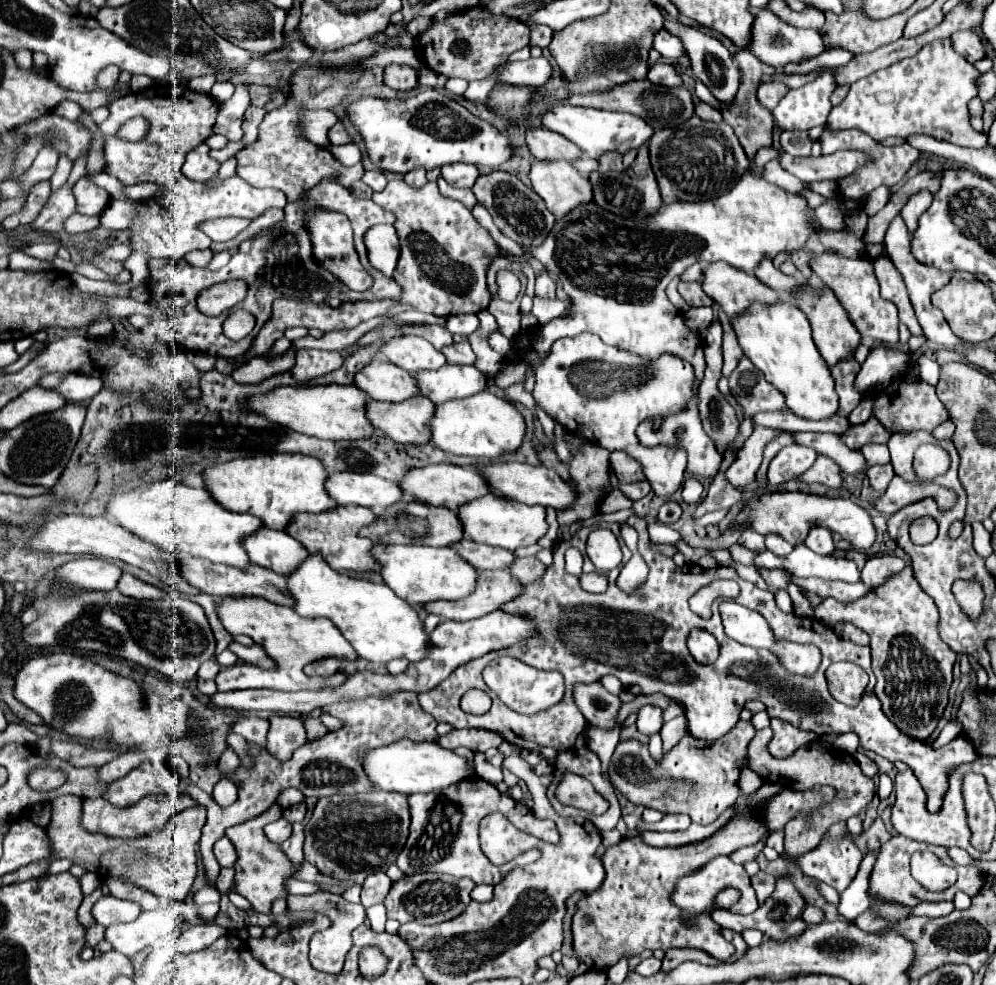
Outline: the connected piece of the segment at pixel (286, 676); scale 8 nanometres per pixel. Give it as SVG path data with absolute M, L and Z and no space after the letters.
M226 596L216 602L216 614L222 622L222 626L230 634L246 634L254 642L262 644L268 656L278 664L276 672L258 668L249 663L236 664L231 668L226 668L218 672L216 684L220 692L226 690L242 690L242 688L269 688L286 692L300 690L322 690L330 686L340 686L344 684L344 678L348 674L344 670L338 670L336 674L324 678L324 680L310 680L303 672L302 668L318 658L326 656L336 656L336 658L346 658L354 660L356 654L352 652L352 646L344 636L340 636L338 628L324 618L302 618L298 616L292 608L272 604L260 596Z

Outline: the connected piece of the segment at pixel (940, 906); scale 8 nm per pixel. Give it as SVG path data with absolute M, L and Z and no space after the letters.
M924 902L924 904L918 904L916 908L912 908L910 912L914 916L936 916L936 914L950 914L954 910L954 904L952 902Z

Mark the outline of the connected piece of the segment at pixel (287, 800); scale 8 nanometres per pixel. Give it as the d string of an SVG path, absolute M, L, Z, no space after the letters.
M286 788L286 790L282 790L282 792L278 794L276 804L278 804L280 808L288 808L288 806L292 806L292 804L296 804L296 802L302 802L302 800L304 800L302 792L296 792L296 788Z

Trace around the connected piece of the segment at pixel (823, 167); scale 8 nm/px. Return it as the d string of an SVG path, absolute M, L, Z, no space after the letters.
M840 150L834 152L832 156L808 156L808 158L798 158L790 156L786 152L780 152L778 162L780 166L800 178L802 182L814 182L814 180L838 180L840 176L852 174L856 168L866 164L866 156L860 152L852 150Z

